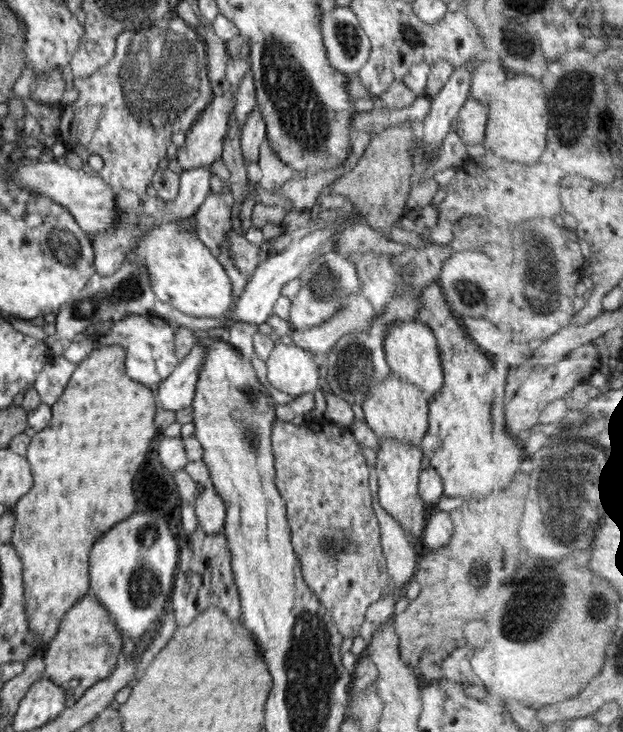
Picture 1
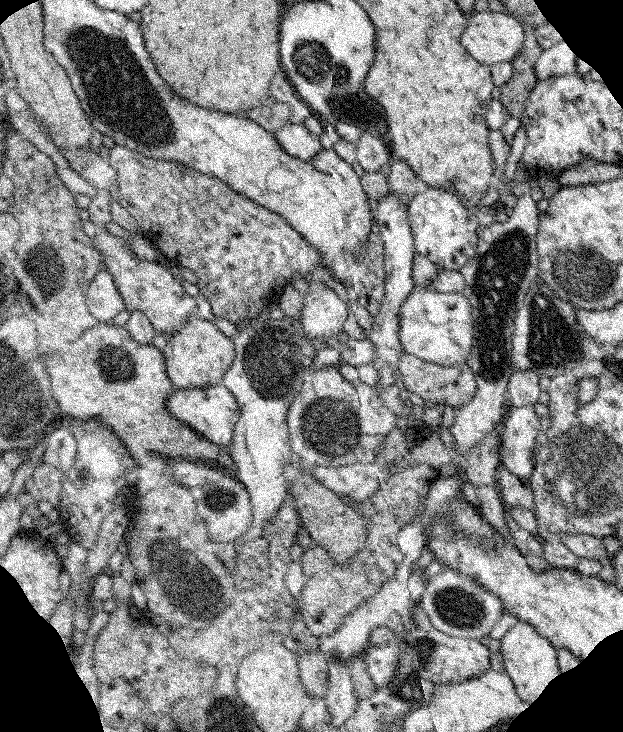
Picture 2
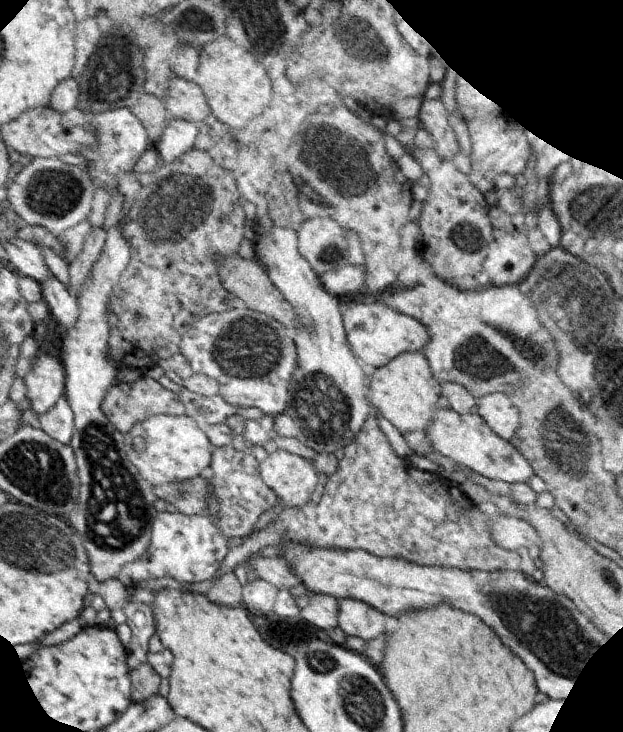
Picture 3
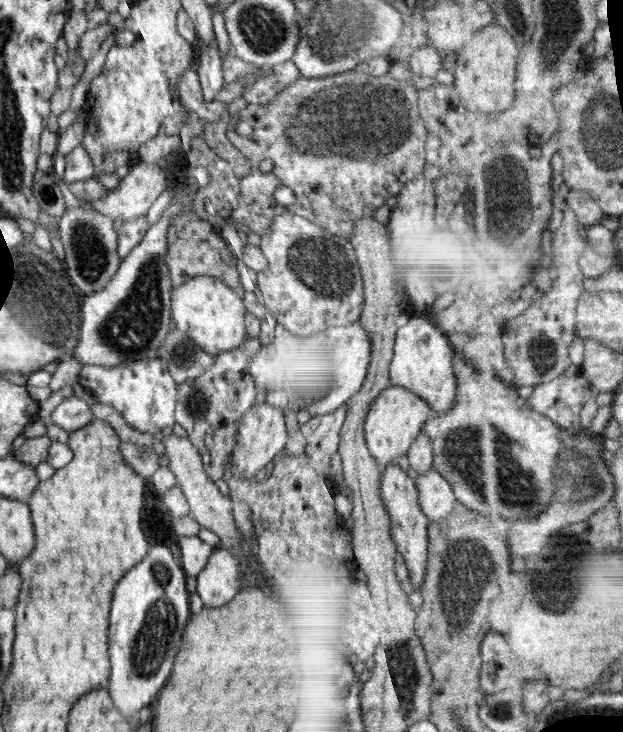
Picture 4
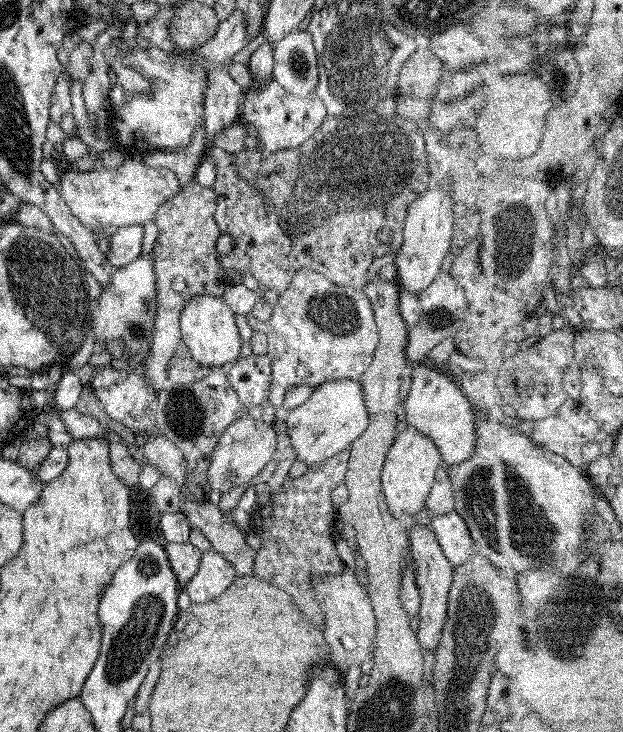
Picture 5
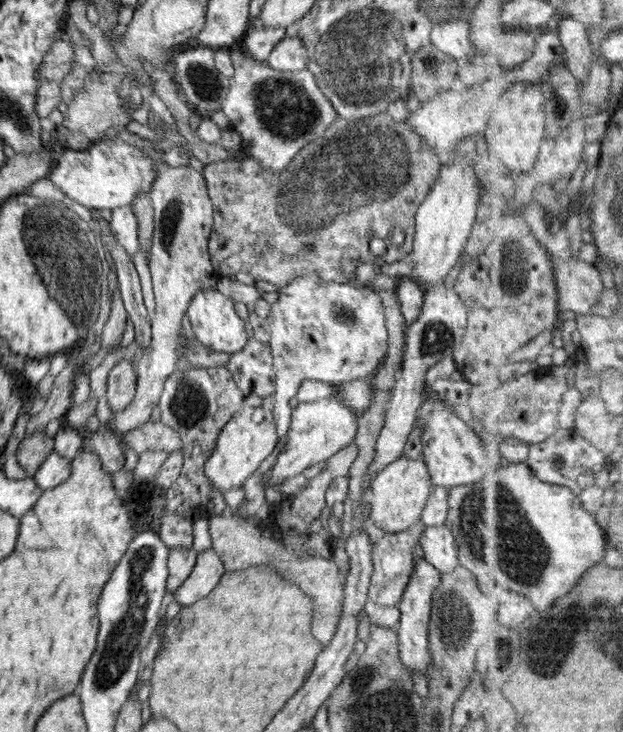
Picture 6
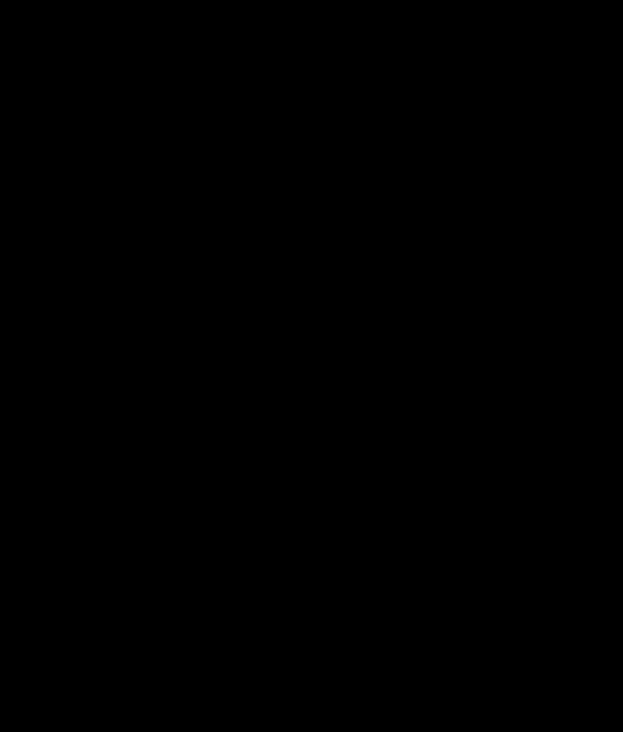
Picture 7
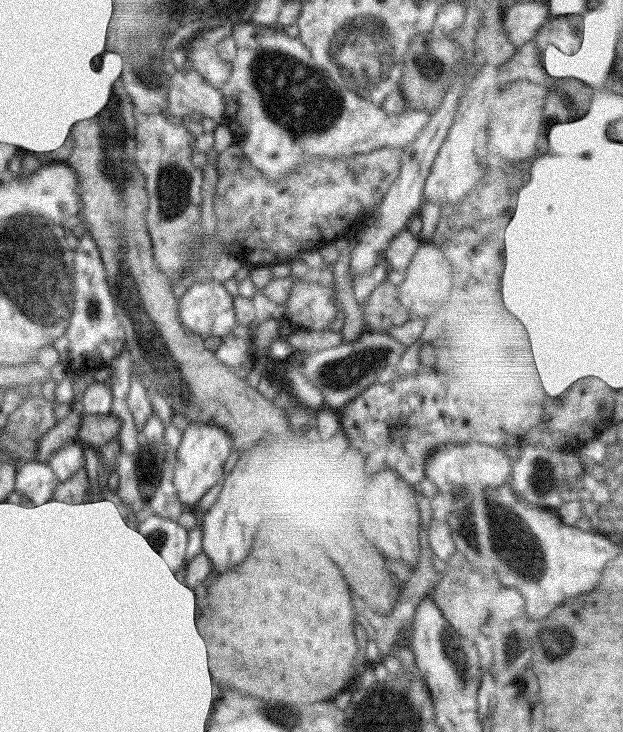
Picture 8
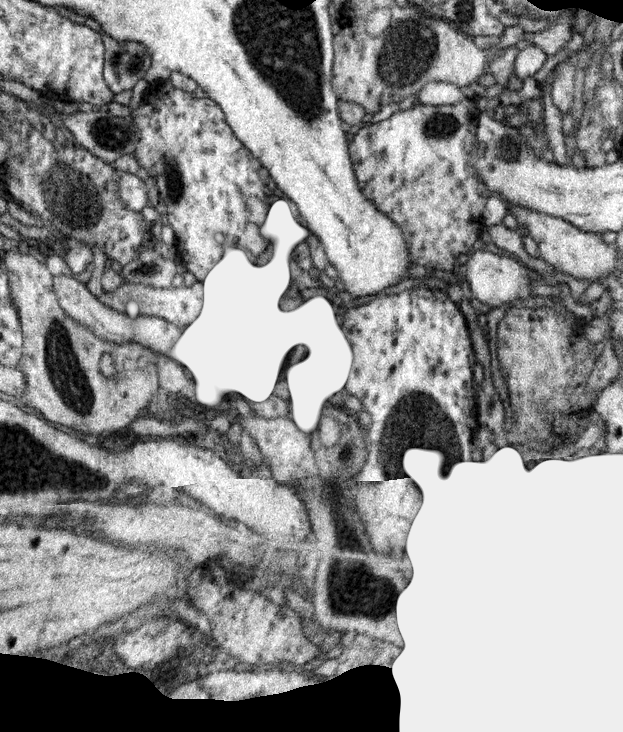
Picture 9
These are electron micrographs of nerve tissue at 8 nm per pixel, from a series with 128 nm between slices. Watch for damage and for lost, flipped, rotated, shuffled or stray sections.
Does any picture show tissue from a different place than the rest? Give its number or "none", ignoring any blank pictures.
9

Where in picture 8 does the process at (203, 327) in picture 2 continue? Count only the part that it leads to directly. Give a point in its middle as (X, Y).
(389, 520)

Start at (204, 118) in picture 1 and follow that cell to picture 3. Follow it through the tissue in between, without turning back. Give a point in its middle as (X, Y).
(45, 382)

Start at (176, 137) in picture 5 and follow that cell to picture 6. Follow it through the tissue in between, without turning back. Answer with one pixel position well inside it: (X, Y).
(227, 17)

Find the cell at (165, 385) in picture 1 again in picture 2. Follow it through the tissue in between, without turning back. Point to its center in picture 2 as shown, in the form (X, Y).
(391, 215)

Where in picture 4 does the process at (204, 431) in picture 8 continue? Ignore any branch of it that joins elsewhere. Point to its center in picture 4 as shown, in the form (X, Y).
(262, 435)

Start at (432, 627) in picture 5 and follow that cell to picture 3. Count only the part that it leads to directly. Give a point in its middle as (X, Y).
(467, 438)

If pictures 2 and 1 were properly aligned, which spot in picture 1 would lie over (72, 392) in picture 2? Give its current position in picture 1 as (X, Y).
(516, 461)

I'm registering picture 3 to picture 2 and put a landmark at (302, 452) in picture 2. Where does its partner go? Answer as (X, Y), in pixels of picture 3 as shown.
(268, 321)

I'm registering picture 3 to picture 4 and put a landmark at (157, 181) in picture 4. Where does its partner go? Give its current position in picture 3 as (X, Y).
(42, 377)

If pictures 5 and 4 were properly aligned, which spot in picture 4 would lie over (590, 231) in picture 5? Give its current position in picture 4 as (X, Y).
(577, 182)

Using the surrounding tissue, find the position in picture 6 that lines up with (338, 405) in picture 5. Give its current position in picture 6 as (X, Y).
(341, 408)

